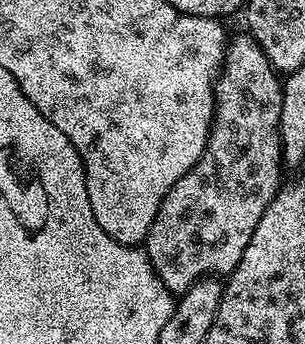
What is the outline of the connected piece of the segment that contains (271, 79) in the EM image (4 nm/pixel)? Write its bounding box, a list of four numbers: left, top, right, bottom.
[143,33,283,297]

